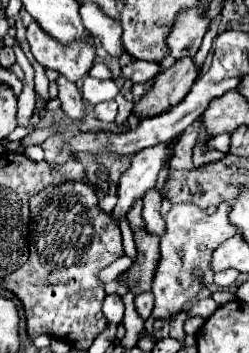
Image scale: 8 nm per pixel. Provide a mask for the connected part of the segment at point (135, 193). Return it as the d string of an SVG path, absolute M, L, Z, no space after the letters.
M180 135L170 139L168 145L156 145L156 147L148 147L142 149L140 153L136 153L132 157L130 169L126 169L126 173L122 173L120 177L120 185L118 185L118 205L112 211L112 217L126 217L126 209L130 209L130 205L134 203L134 197L144 197L144 193L156 185L158 173L170 163L170 159L174 157L170 153L172 145L176 145L180 141Z

